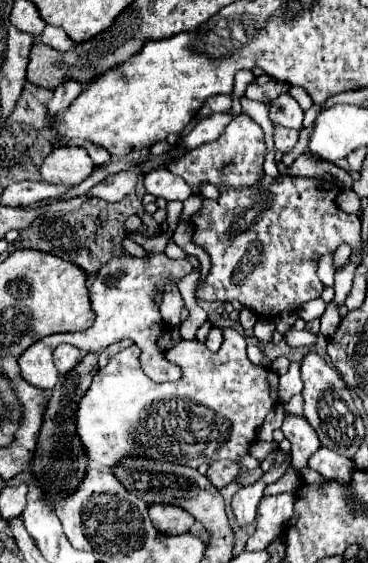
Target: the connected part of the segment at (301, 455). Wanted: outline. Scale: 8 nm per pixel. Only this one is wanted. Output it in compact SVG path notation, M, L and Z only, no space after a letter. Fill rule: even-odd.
M286 416L284 424L282 424L282 432L284 438L290 440L292 448L292 468L298 476L298 480L304 480L302 468L308 468L308 458L320 448L320 440L318 434L312 430L312 426L308 426L308 422L304 418L294 418L294 416Z

